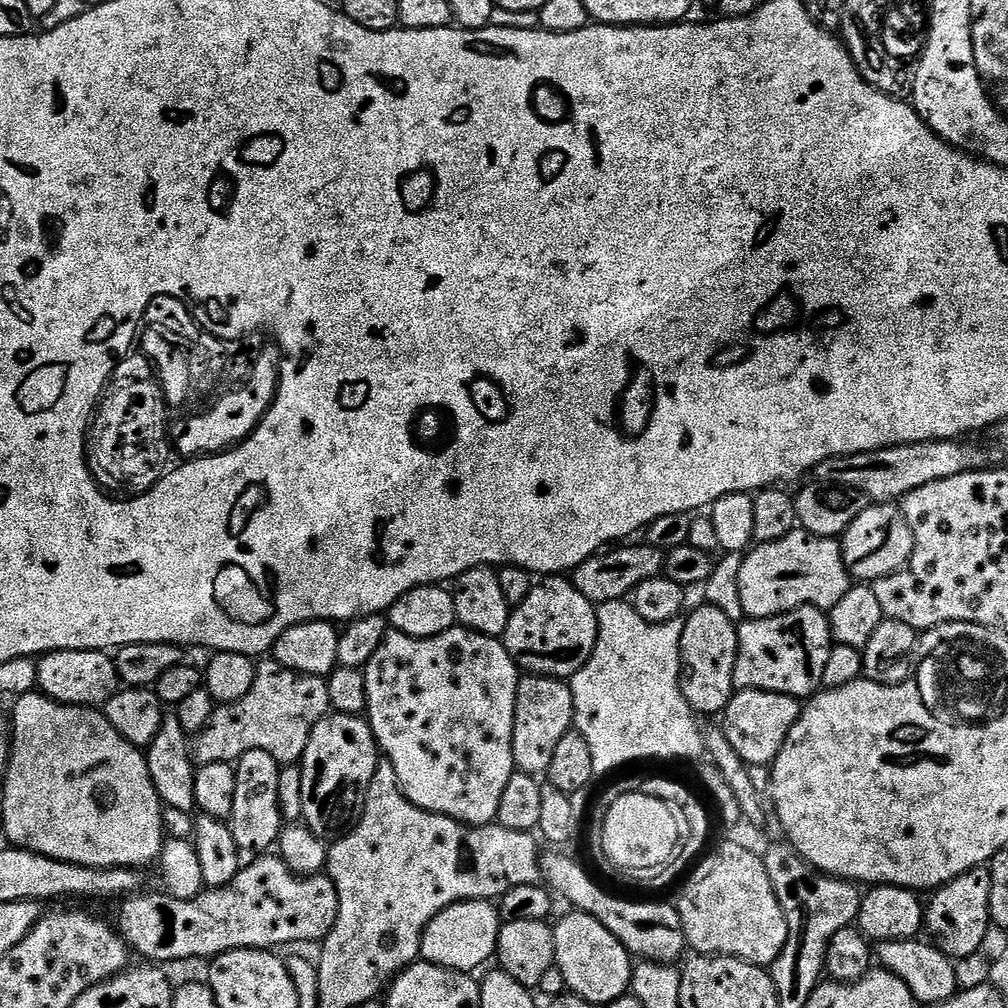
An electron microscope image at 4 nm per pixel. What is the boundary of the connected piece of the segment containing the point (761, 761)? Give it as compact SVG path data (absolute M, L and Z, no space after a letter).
M757 688L733 691L730 702L722 713L722 729L738 757L748 766L770 766L782 750L790 730L800 717L801 701L794 696L767 692Z

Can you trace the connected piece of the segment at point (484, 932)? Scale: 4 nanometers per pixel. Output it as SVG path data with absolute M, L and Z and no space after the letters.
M464 900L461 904L450 906L426 926L420 947L420 960L450 972L475 973L475 968L483 969L483 964L495 957L501 923L499 907L493 901Z

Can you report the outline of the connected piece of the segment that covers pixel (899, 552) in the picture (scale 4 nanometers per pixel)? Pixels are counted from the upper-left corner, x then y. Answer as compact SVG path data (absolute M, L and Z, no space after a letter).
M876 502L869 506L865 512L858 514L858 518L854 518L851 526L844 531L842 547L844 550L844 565L848 568L849 577L856 582L871 582L883 576L894 574L904 566L914 550L914 534L906 522L903 511L895 503Z

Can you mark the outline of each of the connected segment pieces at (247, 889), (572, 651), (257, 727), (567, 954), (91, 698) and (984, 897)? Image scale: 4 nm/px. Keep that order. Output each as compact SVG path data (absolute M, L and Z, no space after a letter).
M264 854L253 860L256 860L253 864L245 863L243 867L241 867L240 872L233 878L231 884L224 885L221 888L209 888L201 892L200 895L195 896L193 900L179 900L160 890L150 893L149 896L144 896L145 894L137 894L121 899L118 904L120 909L116 912L116 920L114 919L114 927L135 955L137 952L138 955L145 956L145 958L148 959L145 961L155 962L160 966L167 965L167 960L196 960L199 956L215 958L221 956L224 952L229 952L235 948L263 948L265 950L276 950L279 949L279 944L308 944L311 940L323 942L330 934L330 930L334 930L334 922L338 922L338 906L340 903L338 902L338 890L332 879L326 874L301 874L298 872L291 872L288 865L276 854Z
M552 574L541 582L533 583L530 594L521 604L512 608L512 617L506 626L502 643L508 653L512 655L512 661L516 663L517 669L528 674L537 676L554 676L557 678L571 678L594 654L594 646L598 638L598 622L596 621L597 605L591 604L572 585L571 579L560 574Z
M261 663L256 670L254 686L250 686L250 694L238 702L217 704L214 714L210 714L210 722L201 732L195 733L191 745L192 755L197 765L232 764L242 758L250 750L266 750L281 766L296 766L304 758L306 742L310 742L310 734L314 726L323 716L330 712L330 690L328 681L323 676L302 676L299 672L291 672L280 664Z
M575 910L569 913L554 924L555 965L562 970L565 986L571 995L581 996L589 1006L606 1006L629 991L633 957L625 953L622 942L618 942L598 918Z
M62 650L39 657L36 665L39 691L59 704L77 706L103 706L115 692L121 691L116 661L104 650Z
M981 866L954 878L943 888L935 889L932 901L926 904L926 932L937 948L953 961L972 956L985 946L988 928L992 924L990 914L990 874Z

